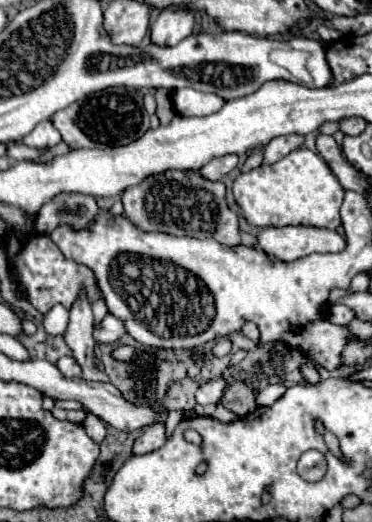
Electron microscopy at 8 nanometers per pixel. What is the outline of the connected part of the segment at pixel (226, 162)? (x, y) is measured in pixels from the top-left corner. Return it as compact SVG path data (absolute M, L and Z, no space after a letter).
M222 155L222 157L212 159L210 163L206 163L206 167L202 167L198 173L204 179L220 181L220 177L224 177L226 173L230 173L234 167L236 167L236 155Z

